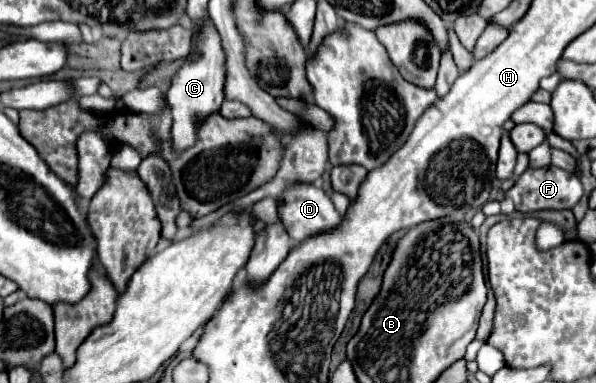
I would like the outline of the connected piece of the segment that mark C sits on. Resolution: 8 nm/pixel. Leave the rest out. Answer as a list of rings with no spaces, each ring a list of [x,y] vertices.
[[[208,18],[202,26],[192,28],[192,52],[198,54],[198,58],[188,60],[182,64],[180,72],[172,78],[172,88],[168,88],[166,98],[172,108],[172,142],[176,150],[186,150],[196,142],[196,128],[198,124],[208,118],[212,112],[220,108],[224,102],[224,48],[220,44],[220,34],[216,32],[214,22]]]

